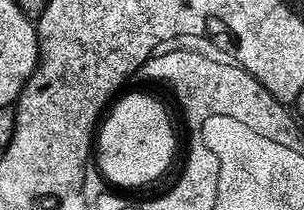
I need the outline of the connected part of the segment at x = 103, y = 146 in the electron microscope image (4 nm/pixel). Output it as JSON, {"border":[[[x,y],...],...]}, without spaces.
{"border":[[[146,93],[121,94],[96,133],[96,161],[103,178],[118,187],[142,187],[158,180],[176,155],[176,133],[165,105]]]}

